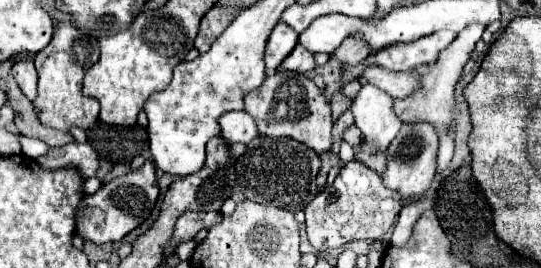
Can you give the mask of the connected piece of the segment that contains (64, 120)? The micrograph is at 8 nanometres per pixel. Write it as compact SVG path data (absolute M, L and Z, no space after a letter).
M61 22L55 28L51 42L35 56L35 68L39 72L39 96L33 100L37 118L43 126L69 132L71 128L89 130L99 116L99 102L83 96L83 76L99 60L99 44L95 38L77 30L71 22Z

